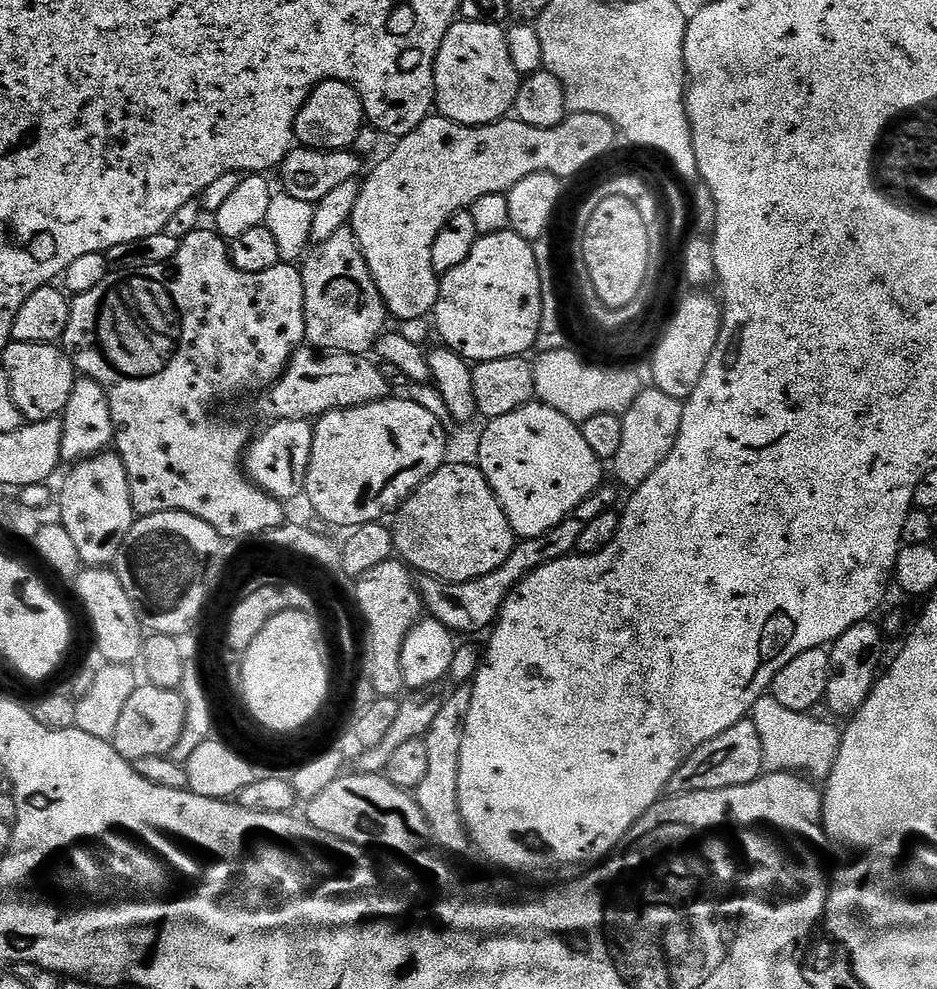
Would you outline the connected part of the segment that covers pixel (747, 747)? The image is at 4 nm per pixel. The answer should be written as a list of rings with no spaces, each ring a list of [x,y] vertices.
[[[745,718],[739,720],[734,726],[730,726],[730,730],[718,734],[718,738],[710,738],[710,742],[698,746],[694,750],[694,754],[690,754],[690,758],[686,758],[686,762],[682,762],[682,766],[678,766],[674,778],[670,778],[667,791],[672,794],[679,794],[682,792],[722,790],[723,788],[729,788],[730,786],[746,786],[750,782],[757,780],[764,771],[762,738],[758,736],[758,730],[755,728],[752,719]]]

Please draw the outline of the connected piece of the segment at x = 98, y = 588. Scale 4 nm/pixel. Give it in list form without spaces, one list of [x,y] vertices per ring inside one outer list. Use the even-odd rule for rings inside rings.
[[[81,567],[74,578],[76,596],[92,623],[92,632],[96,635],[96,648],[110,664],[131,665],[139,661],[140,649],[144,647],[145,637],[140,636],[142,625],[134,606],[130,602],[118,574],[111,567]]]

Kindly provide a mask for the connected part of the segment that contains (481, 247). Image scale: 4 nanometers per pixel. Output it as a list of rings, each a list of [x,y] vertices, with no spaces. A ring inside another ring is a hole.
[[[514,231],[499,232],[477,239],[474,250],[466,262],[439,277],[438,302],[434,309],[436,328],[440,331],[443,347],[458,353],[469,362],[527,357],[536,347],[538,330],[542,322],[542,278],[538,274],[536,249]]]

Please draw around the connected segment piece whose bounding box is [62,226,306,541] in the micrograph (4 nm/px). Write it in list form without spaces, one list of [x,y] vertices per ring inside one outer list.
[[[201,226],[185,240],[181,240],[170,262],[162,262],[158,266],[130,268],[122,272],[109,271],[108,276],[102,278],[98,286],[94,286],[94,290],[86,290],[82,294],[72,296],[70,322],[66,322],[62,347],[77,373],[98,382],[98,386],[106,390],[106,398],[110,398],[110,414],[116,427],[114,448],[126,466],[126,478],[130,482],[130,502],[137,517],[153,516],[159,512],[185,512],[214,526],[214,530],[218,530],[218,534],[225,541],[260,538],[266,530],[285,523],[285,505],[270,494],[260,491],[248,479],[242,463],[250,443],[247,430],[240,424],[231,424],[228,420],[220,421],[218,417],[212,416],[212,407],[219,402],[220,395],[240,396],[243,392],[259,394],[280,379],[290,358],[305,343],[306,294],[302,286],[300,268],[295,263],[281,262],[270,270],[262,270],[262,274],[246,274],[233,266],[231,258],[228,257],[228,244],[224,237],[211,227],[208,228]]]

